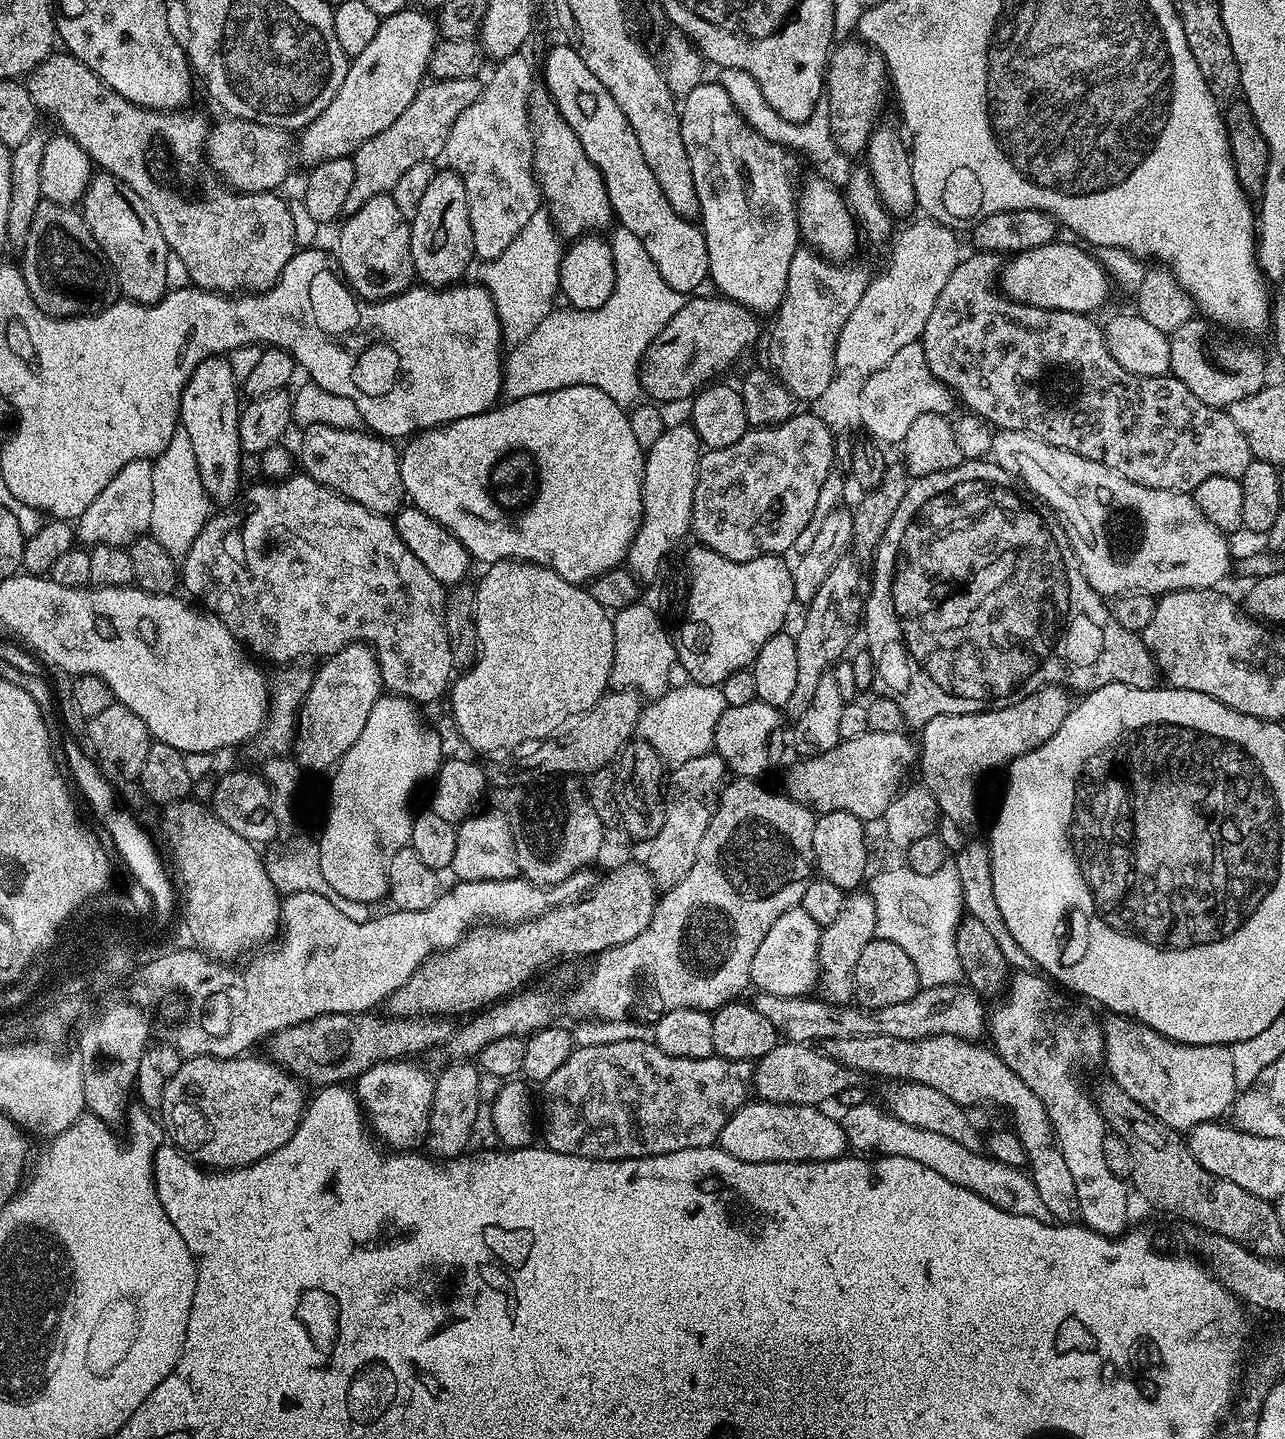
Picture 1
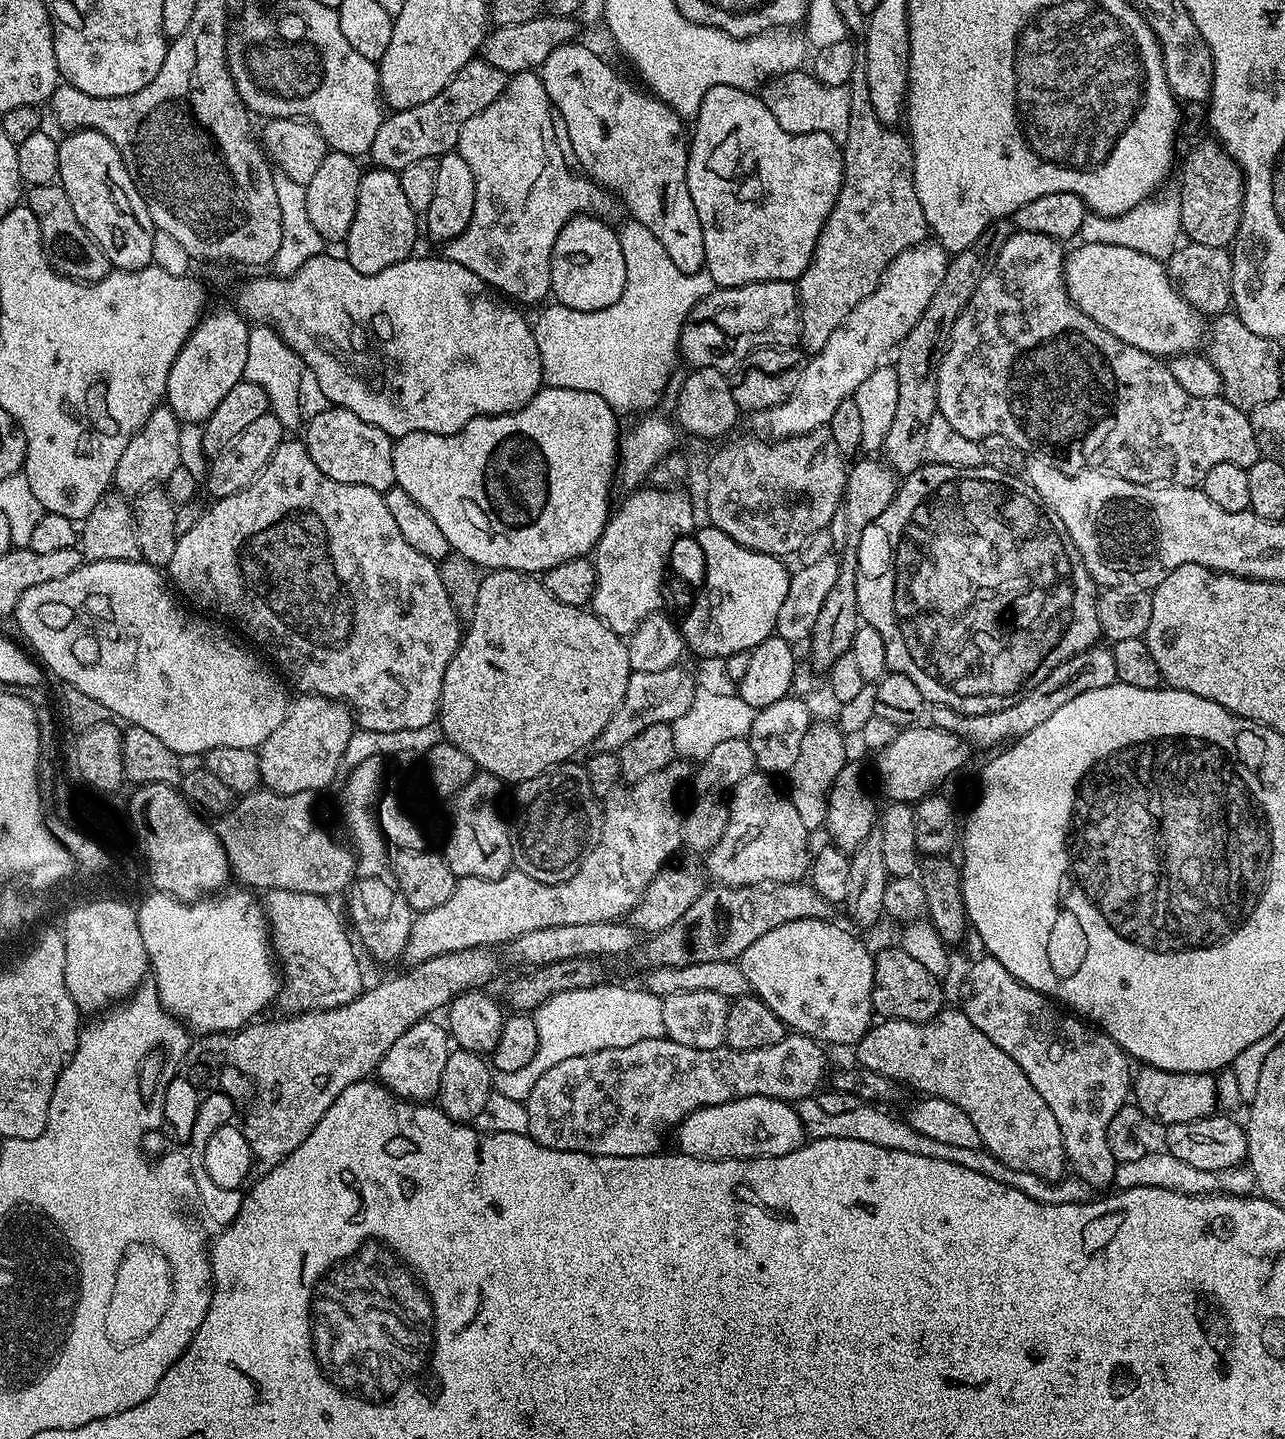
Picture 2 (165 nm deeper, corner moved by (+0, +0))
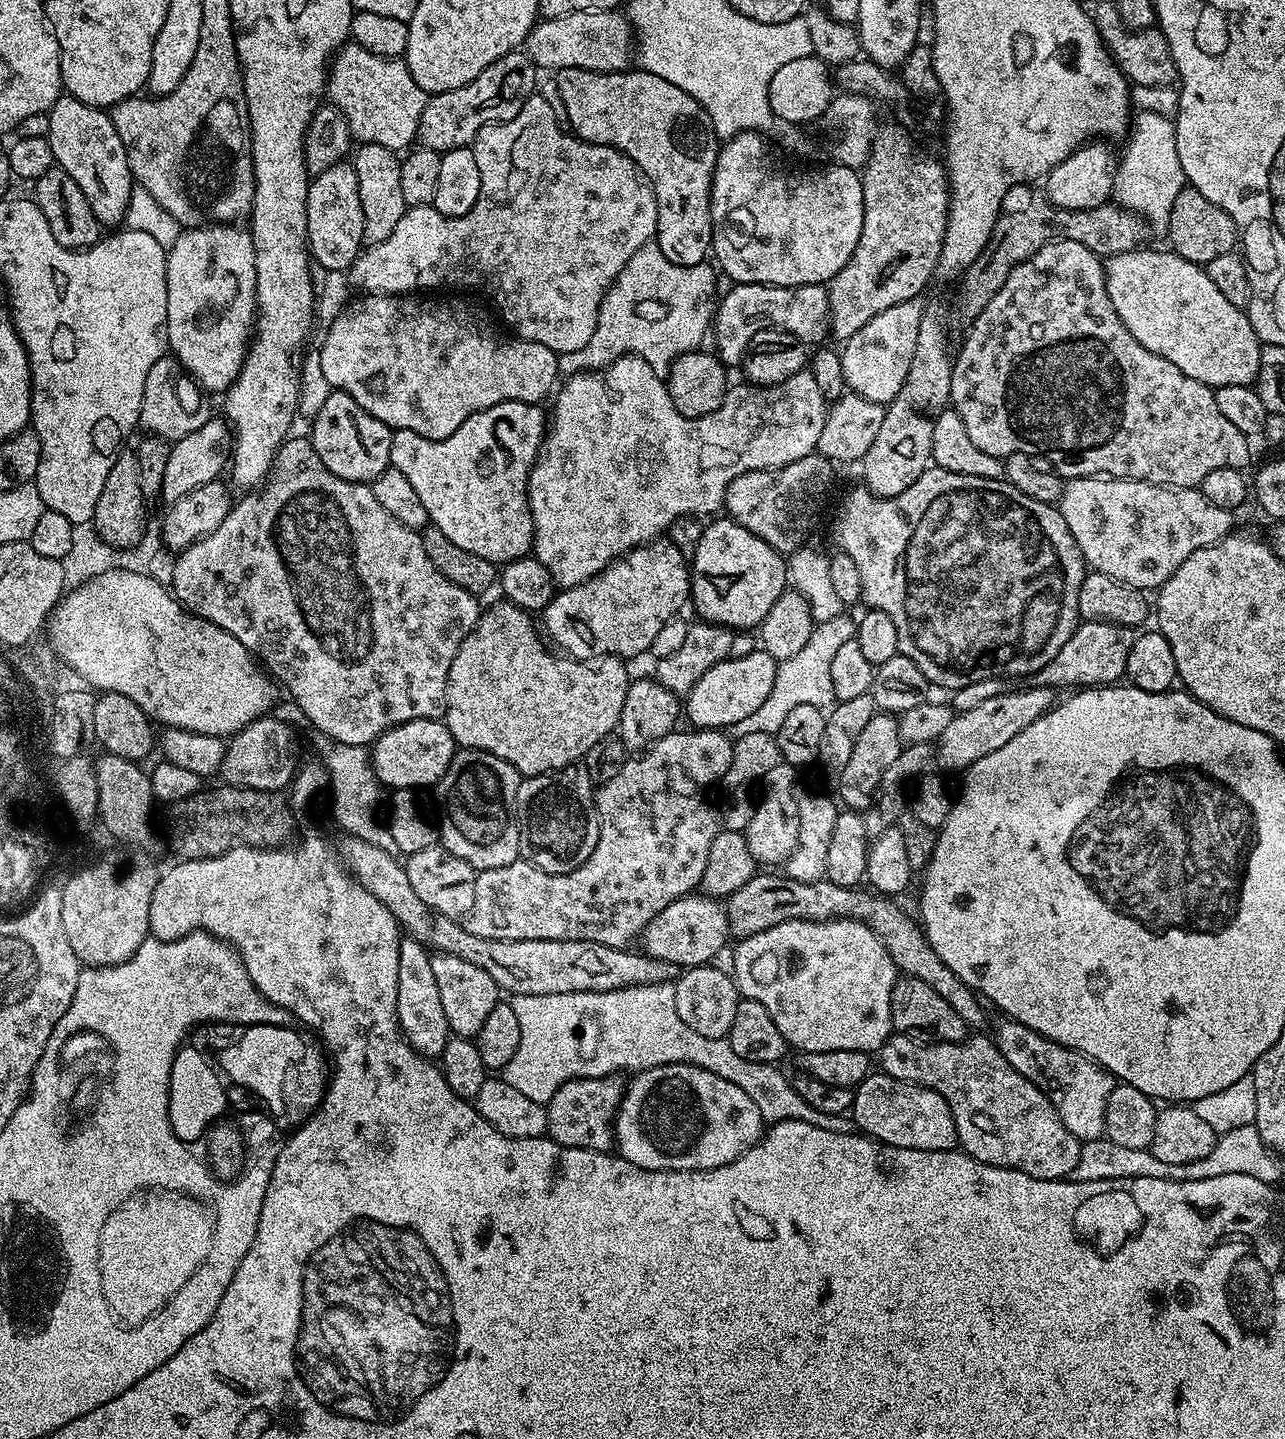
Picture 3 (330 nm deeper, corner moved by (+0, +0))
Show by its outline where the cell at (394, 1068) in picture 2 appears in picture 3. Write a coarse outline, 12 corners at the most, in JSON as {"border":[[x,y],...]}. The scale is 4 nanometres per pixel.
{"border":[[405,935],[398,954],[400,1031],[439,1058],[450,1033],[429,949]]}

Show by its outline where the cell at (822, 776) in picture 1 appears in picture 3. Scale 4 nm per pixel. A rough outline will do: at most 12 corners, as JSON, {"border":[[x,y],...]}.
{"border":[[1025,687],[953,715],[934,744],[944,768],[966,770],[1002,750],[1057,703]]}

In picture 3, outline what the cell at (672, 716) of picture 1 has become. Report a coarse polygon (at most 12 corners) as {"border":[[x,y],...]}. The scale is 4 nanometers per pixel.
{"border":[[848,614],[819,621],[734,738],[775,735],[797,706],[834,701],[831,659],[855,639]]}

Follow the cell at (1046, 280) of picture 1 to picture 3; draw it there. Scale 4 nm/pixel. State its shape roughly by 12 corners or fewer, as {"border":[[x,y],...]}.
{"border":[[1147,246],[1103,263],[1146,350],[1255,385],[1262,342],[1201,265]]}

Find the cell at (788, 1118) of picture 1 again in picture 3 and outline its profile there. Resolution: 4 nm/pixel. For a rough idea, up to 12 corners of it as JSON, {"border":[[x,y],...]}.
{"border":[[693,1064],[627,1081],[614,1148],[714,1170],[760,1141],[750,1094]]}

